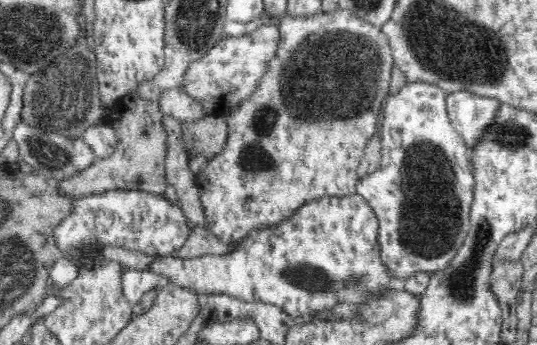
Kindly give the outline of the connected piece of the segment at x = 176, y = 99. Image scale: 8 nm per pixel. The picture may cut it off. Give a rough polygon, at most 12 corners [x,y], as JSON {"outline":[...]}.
{"outline":[[182,89],[160,93],[163,117],[180,122],[203,119],[199,105]]}

